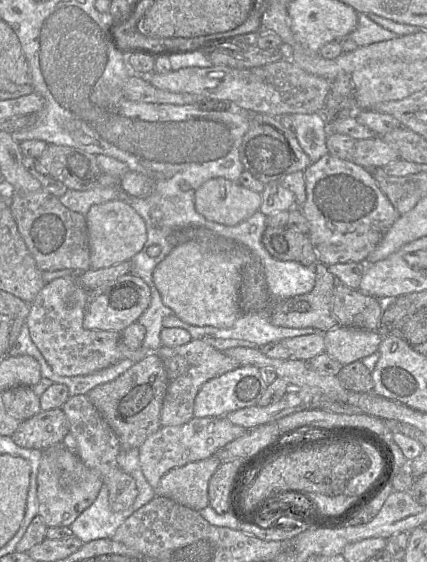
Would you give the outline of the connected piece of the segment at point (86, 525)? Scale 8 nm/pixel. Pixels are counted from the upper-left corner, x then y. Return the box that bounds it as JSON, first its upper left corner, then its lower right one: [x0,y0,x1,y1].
[69,484,138,543]

